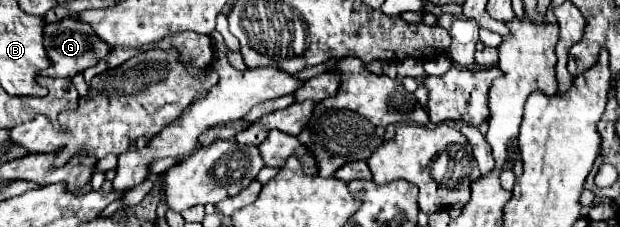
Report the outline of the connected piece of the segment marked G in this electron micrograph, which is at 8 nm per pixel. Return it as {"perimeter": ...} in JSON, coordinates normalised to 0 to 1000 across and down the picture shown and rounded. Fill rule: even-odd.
{"perimeter":[[[115,75],[111,93],[95,93],[95,101],[82,101],[73,119],[73,225],[79,233],[79,269],[82,286],[76,304],[66,304],[66,330],[76,339],[118,339],[121,322],[134,313],[137,295],[153,286],[160,260],[173,251],[176,233],[176,198],[169,198],[166,181],[160,181],[160,163],[153,163],[153,145],[144,128],[144,110],[127,101],[118,84],[115,110]]]}

